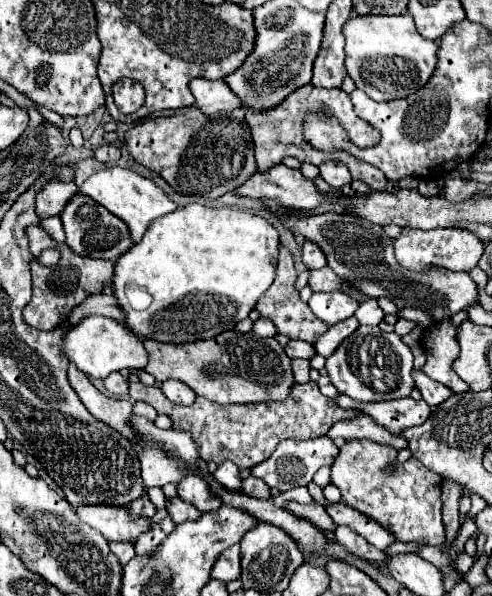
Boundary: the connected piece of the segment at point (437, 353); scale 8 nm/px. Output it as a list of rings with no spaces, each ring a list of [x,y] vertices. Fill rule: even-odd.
[[[449,321],[447,323],[433,323],[427,331],[427,335],[421,337],[421,345],[427,353],[427,361],[423,365],[423,371],[447,385],[453,393],[461,393],[467,391],[467,383],[463,383],[463,379],[459,379],[453,371],[451,371],[451,363],[455,359],[455,355],[459,353],[459,345],[455,343],[455,331],[457,327],[453,327]]]

